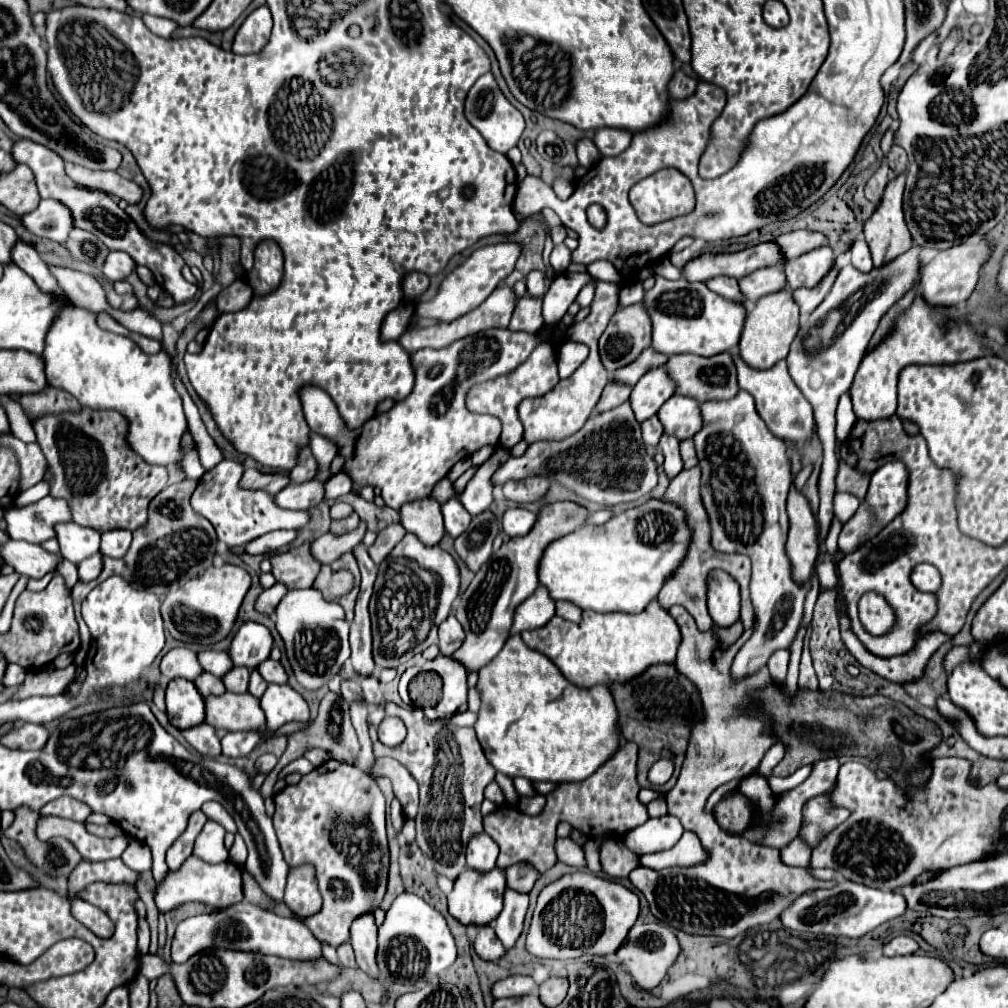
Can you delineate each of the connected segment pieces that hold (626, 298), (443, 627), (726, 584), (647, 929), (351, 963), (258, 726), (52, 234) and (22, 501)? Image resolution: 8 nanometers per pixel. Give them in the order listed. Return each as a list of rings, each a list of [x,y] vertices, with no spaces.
[[[641,282],[626,285],[622,288],[619,297],[621,306],[626,307],[642,301],[644,290]]]
[[[450,615],[438,627],[438,647],[440,647],[440,653],[450,657],[462,645],[462,641],[464,641],[464,631],[462,631],[458,619],[454,615]]]
[[[718,569],[708,575],[708,611],[720,627],[730,627],[740,617],[740,585]]]
[[[660,921],[646,923],[646,925],[636,923],[630,929],[624,945],[618,949],[616,955],[618,955],[620,963],[628,967],[636,985],[650,991],[664,979],[668,969],[674,965],[676,957],[680,955],[680,943],[678,943],[678,937],[672,933],[672,929],[666,923],[660,923]]]
[[[344,943],[344,945],[338,947],[338,957],[340,957],[340,965],[342,965],[342,967],[350,967],[350,969],[356,967],[354,951],[352,951],[352,945],[350,945],[350,943]]]
[[[222,693],[204,697],[204,721],[216,729],[226,731],[260,731],[266,733],[260,701],[250,693]]]
[[[52,199],[40,201],[40,205],[32,213],[26,213],[22,217],[22,225],[36,237],[58,243],[62,243],[68,237],[68,231],[74,229],[68,209]]]
[[[40,481],[33,487],[20,492],[14,500],[14,504],[17,507],[26,507],[26,505],[36,503],[38,499],[42,499],[46,495],[48,495],[48,485],[46,485],[46,481]]]

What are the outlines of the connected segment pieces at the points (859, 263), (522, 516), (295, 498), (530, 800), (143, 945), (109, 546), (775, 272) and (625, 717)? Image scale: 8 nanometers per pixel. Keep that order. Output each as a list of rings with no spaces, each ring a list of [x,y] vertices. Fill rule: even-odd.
[[[856,241],[852,247],[852,265],[856,265],[860,271],[870,271],[872,269],[872,257],[866,241]]]
[[[514,507],[514,509],[504,511],[500,525],[508,537],[520,537],[532,529],[534,519],[536,519],[536,513],[522,507]]]
[[[310,479],[306,483],[290,483],[274,499],[280,507],[310,509],[324,499],[324,481]]]
[[[534,795],[534,797],[520,797],[518,799],[518,807],[522,813],[528,813],[530,816],[535,816],[544,809],[544,795]]]
[[[140,919],[140,923],[138,923],[138,951],[142,955],[146,955],[148,945],[150,945],[150,929],[148,929],[146,919]]]
[[[108,531],[102,533],[102,541],[100,541],[100,553],[104,557],[124,557],[124,553],[128,551],[132,541],[132,533],[130,531]]]
[[[762,267],[738,281],[740,293],[746,301],[758,301],[760,297],[786,287],[784,271],[778,267]]]
[[[662,663],[662,665],[648,667],[644,673],[636,675],[630,681],[608,683],[608,689],[618,709],[618,727],[622,737],[638,745],[640,787],[668,793],[676,785],[692,727],[704,719],[704,709],[696,685],[688,677],[684,677],[674,663]],[[658,759],[672,759],[676,763],[676,771],[666,785],[652,785],[648,781],[648,769]]]

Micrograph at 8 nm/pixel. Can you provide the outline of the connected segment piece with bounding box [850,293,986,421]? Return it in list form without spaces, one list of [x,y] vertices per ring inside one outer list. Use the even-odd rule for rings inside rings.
[[[916,293],[912,305],[900,313],[890,333],[860,361],[860,367],[850,385],[850,397],[854,405],[854,413],[862,421],[876,421],[892,417],[896,411],[896,381],[898,373],[912,363],[958,363],[972,361],[986,355],[986,345],[982,337],[976,333],[968,315],[962,317],[958,307],[932,307],[924,301],[920,293]]]

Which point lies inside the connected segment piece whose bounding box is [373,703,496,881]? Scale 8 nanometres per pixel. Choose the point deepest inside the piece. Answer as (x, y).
(448, 763)

